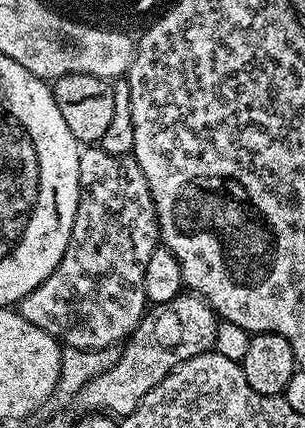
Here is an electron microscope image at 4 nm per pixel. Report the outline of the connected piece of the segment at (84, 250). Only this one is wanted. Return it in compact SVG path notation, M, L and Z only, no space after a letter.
M101 145L87 146L80 157L80 197L78 198L78 208L76 209L76 221L72 225L72 237L68 241L68 249L64 249L64 257L60 261L58 268L39 287L32 289L32 293L28 293L28 297L22 299L20 310L23 317L28 321L32 321L32 325L44 329L44 333L48 333L54 339L57 339L59 344L68 347L98 351L102 347L121 344L138 328L138 322L141 321L148 310L148 300L144 289L144 269L148 269L148 257L152 257L152 253L159 246L158 218L152 201L152 193L148 189L148 181L133 154L113 155L112 153L104 153Z

